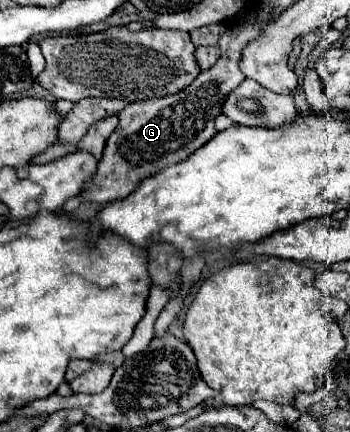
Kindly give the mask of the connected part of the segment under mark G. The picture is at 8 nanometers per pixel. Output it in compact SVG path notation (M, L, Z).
M254 23L224 33L218 45L222 57L212 69L202 71L192 81L190 87L166 97L130 103L118 115L118 127L108 137L96 173L90 179L86 179L80 195L90 203L102 203L102 205L124 199L140 185L142 179L152 177L158 171L188 159L196 149L200 149L206 141L210 141L216 135L214 119L220 115L222 101L230 91L234 91L244 81L244 75L240 73L238 67L242 49L254 39L254 35L262 31L262 25L264 23Z

